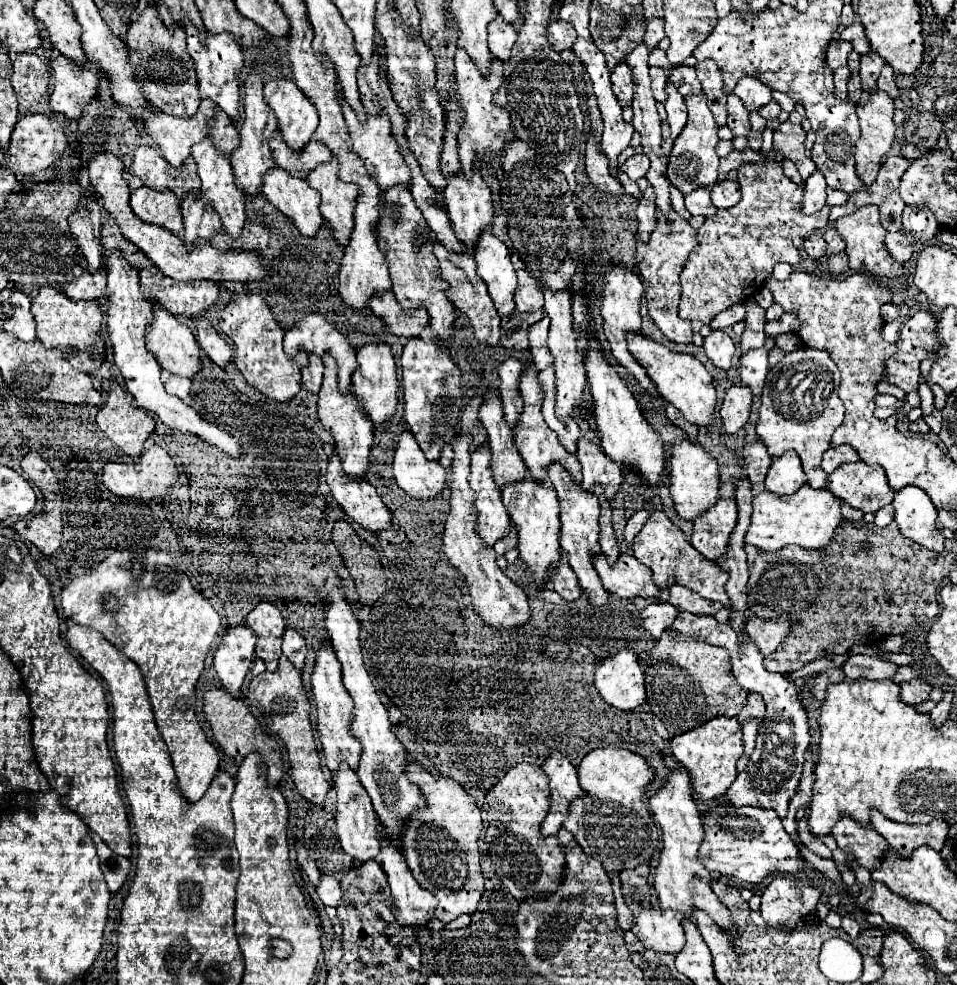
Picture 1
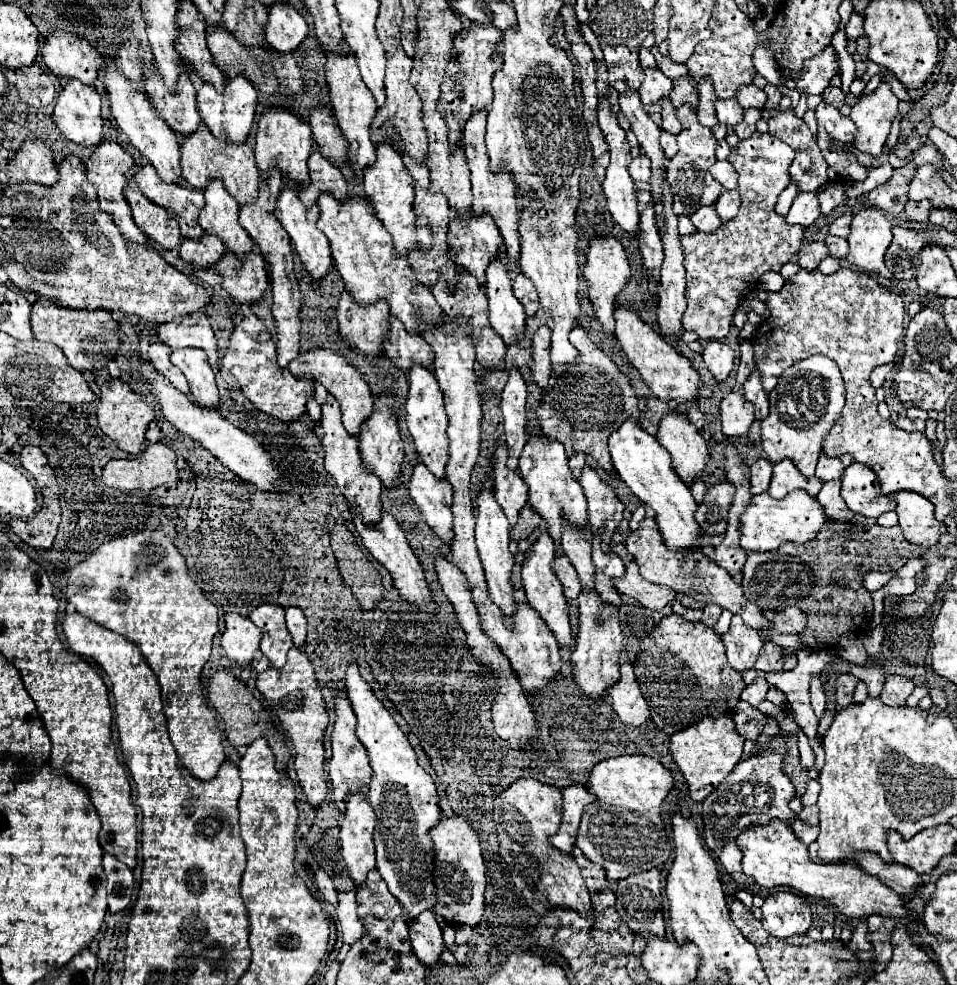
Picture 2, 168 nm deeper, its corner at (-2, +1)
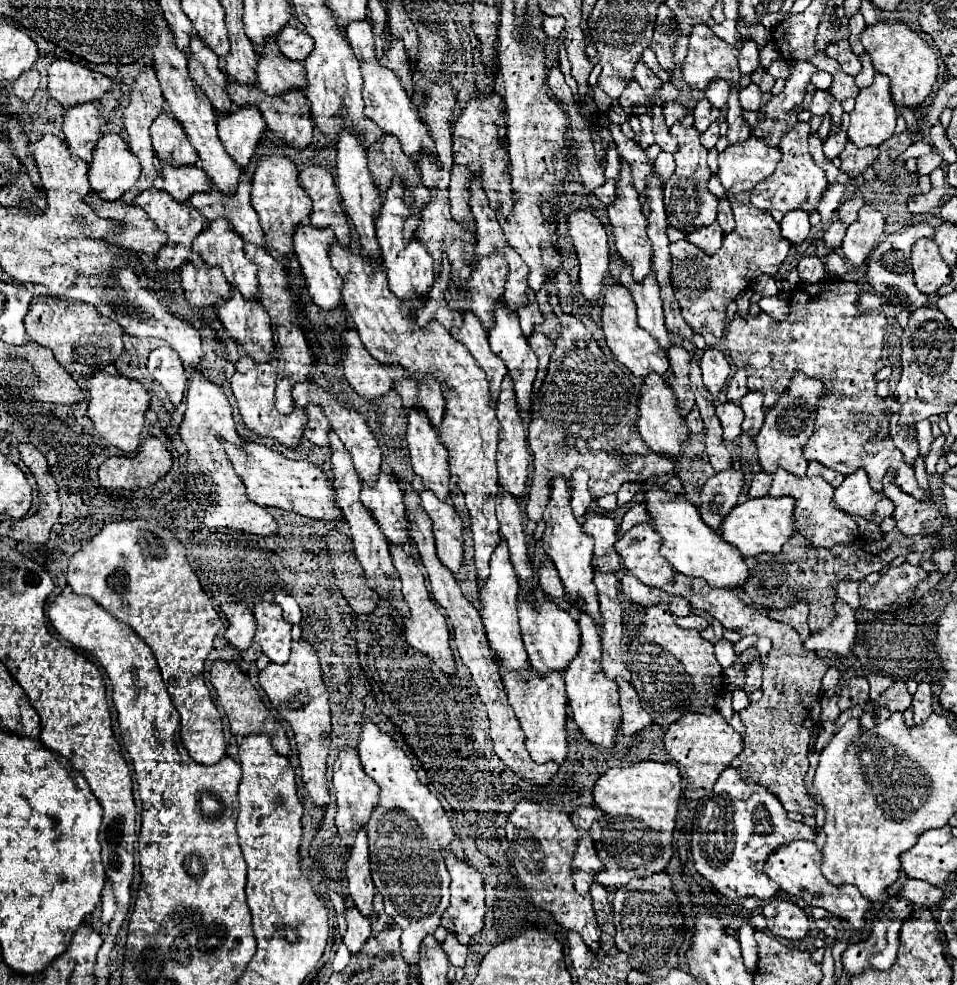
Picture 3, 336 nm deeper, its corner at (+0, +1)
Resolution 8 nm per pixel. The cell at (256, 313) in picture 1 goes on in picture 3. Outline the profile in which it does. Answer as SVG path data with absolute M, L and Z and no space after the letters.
M243 356L237 362L237 370L231 378L231 388L233 388L233 394L237 398L241 420L249 430L257 432L259 436L275 438L279 444L283 444L287 448L295 448L303 436L303 430L307 424L307 414L301 408L295 408L293 414L289 414L289 416L277 414L277 410L273 406L273 402L275 402L275 378L277 378L277 372L275 372L275 366L271 366L271 362L253 364L249 356Z

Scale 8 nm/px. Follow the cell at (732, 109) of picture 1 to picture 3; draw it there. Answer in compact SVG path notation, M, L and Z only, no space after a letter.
M713 80L713 82L705 88L705 98L707 98L713 106L723 108L723 106L727 104L729 90L731 90L731 86L729 86L725 80Z

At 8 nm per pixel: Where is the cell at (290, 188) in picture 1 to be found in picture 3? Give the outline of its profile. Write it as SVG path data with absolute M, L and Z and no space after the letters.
M299 226L295 230L293 238L295 238L295 254L297 254L297 260L301 262L303 274L307 278L307 292L309 292L311 300L321 310L335 310L341 304L341 286L343 286L343 280L337 274L337 270L331 268L331 260L329 260L329 248L331 248L331 244L335 240L333 230L329 230L329 228L317 230L313 226Z

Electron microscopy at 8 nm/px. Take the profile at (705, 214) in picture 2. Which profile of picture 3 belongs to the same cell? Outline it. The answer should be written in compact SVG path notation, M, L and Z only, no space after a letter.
M713 222L713 224L703 226L701 230L689 234L687 240L691 244L695 244L699 250L703 250L705 254L715 254L721 248L723 232L721 232L721 226L717 226L717 222Z

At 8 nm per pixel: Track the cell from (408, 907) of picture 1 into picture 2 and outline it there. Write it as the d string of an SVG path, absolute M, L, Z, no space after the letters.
M423 910L415 920L409 922L409 938L417 958L423 964L435 966L439 962L443 952L443 936L433 910Z

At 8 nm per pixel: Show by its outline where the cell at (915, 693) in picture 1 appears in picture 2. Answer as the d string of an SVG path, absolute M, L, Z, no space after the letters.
M889 676L885 686L883 686L883 692L881 692L881 700L887 704L887 706L903 706L907 696L913 692L915 684L905 678L905 676Z

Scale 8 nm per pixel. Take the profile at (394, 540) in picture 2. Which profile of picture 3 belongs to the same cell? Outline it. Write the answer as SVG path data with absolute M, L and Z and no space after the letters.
M391 546L391 554L393 554L393 564L397 566L397 572L399 572L399 578L401 578L403 598L409 604L409 610L411 610L409 630L405 630L407 644L413 646L417 652L421 652L423 656L433 658L435 664L439 666L439 670L445 676L455 676L457 674L457 668L455 668L453 652L451 652L451 646L449 646L449 630L447 630L445 616L439 612L439 608L433 602L433 598L429 598L429 592L425 588L425 578L421 576L415 560L411 556L407 556L401 546Z

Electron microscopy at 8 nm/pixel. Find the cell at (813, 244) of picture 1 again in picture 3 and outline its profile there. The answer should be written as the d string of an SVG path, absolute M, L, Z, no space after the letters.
M817 256L801 258L797 270L799 270L805 284L817 284L817 282L825 280L825 270L823 270L823 264L821 264L821 260Z

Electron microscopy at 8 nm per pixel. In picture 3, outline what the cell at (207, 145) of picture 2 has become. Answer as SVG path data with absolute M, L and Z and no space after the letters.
M243 170L239 178L239 190L235 196L221 194L219 190L213 190L209 194L195 194L189 202L193 208L197 208L207 222L213 222L217 218L229 220L233 226L233 232L239 234L245 242L251 242L259 248L265 248L265 234L259 226L257 212L251 206L249 194L251 194L251 176Z

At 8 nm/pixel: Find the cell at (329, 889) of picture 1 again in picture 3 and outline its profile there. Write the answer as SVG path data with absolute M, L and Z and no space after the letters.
M349 908L345 912L345 918L347 918L347 934L345 934L343 942L345 942L345 946L349 948L351 954L359 954L361 948L363 948L363 944L371 936L369 920L363 918L357 908Z

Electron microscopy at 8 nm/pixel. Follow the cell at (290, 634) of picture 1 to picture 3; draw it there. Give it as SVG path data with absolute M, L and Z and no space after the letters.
M277 592L277 594L275 594L275 602L283 608L283 618L285 618L287 622L291 622L291 624L299 624L299 622L301 622L301 610L299 610L297 602L295 602L289 594Z

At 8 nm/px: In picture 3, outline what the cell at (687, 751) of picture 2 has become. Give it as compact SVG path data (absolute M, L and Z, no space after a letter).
M689 712L689 714L681 716L679 720L675 720L667 728L663 742L665 742L667 754L675 762L679 762L683 766L683 770L685 770L685 776L687 776L685 796L691 798L691 800L699 800L705 794L709 794L713 790L719 774L743 750L743 738L727 724L727 720L719 712L713 712L709 716Z

